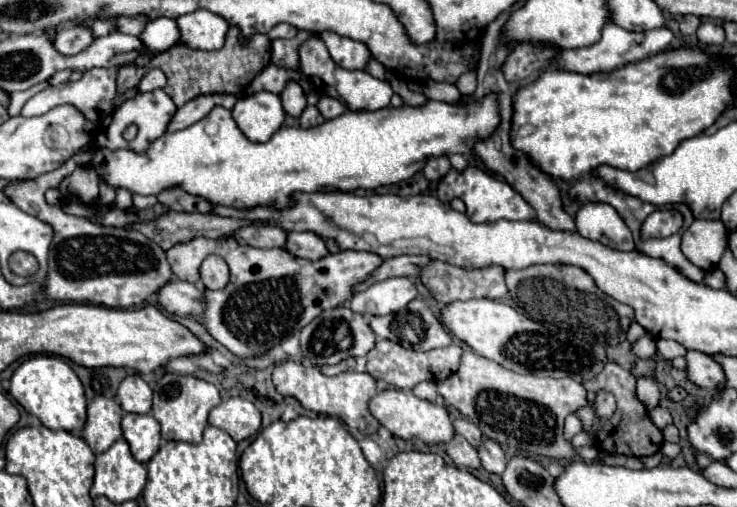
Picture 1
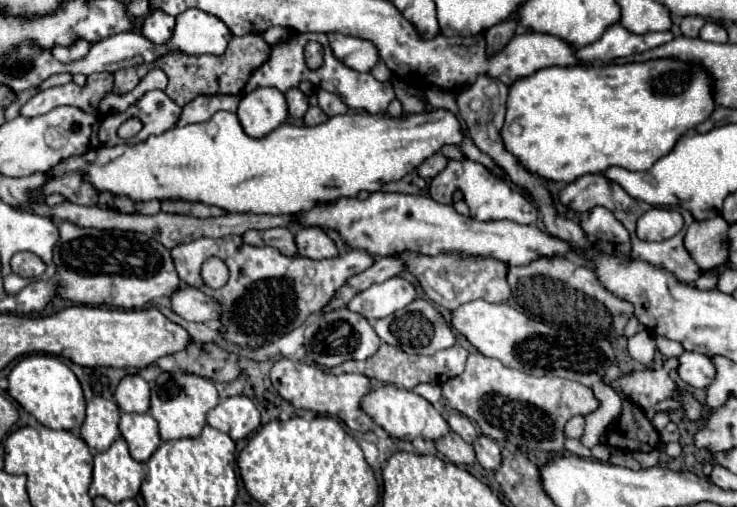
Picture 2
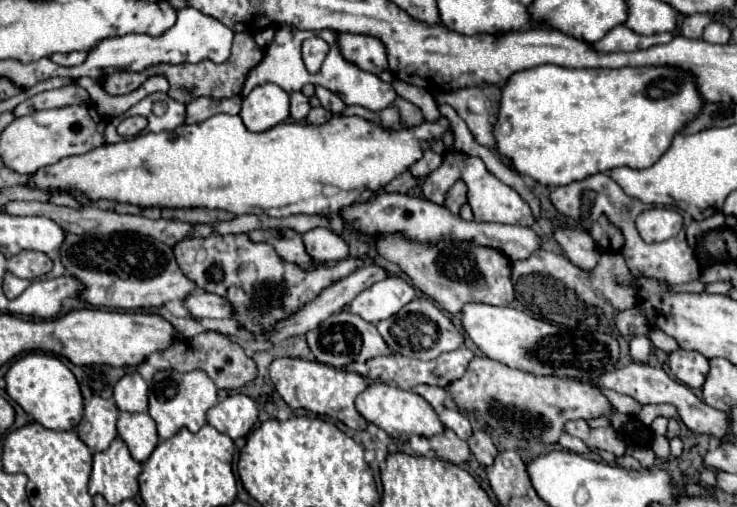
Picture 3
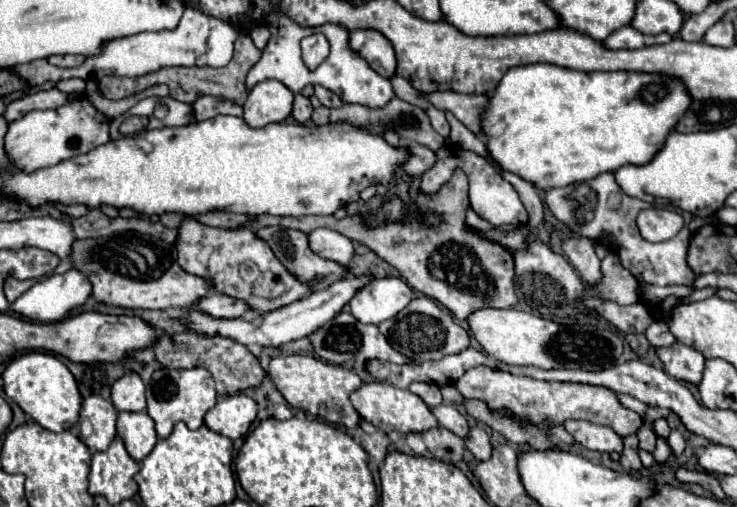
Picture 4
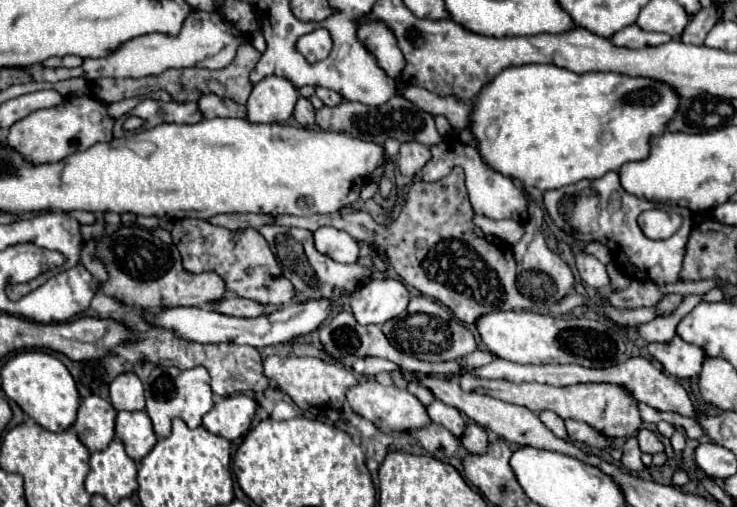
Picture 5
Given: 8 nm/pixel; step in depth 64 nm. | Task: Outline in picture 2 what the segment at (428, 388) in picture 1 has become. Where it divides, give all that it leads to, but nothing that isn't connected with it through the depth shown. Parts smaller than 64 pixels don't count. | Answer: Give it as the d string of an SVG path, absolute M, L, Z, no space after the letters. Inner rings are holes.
M418 384L414 388L414 392L420 394L422 398L426 398L434 408L444 410L442 408L442 390L440 390L440 386L436 386L436 384Z

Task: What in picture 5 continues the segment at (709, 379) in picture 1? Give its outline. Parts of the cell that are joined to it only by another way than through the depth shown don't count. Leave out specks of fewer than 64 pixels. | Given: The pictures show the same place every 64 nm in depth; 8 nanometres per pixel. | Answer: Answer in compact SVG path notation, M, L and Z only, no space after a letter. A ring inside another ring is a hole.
M674 336L672 342L650 342L646 346L648 354L656 358L666 372L678 378L698 376L704 362L704 350L684 342L680 336Z

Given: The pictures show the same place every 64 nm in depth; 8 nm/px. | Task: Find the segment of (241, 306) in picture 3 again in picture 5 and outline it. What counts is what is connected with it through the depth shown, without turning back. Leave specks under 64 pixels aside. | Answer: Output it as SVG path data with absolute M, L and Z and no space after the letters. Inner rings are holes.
M178 220L172 228L172 240L182 254L182 264L188 272L214 270L224 280L230 292L238 296L258 300L266 306L280 306L294 298L292 284L282 278L282 270L276 264L276 258L264 240L264 236L254 228L228 230L222 226L212 226L208 220Z

